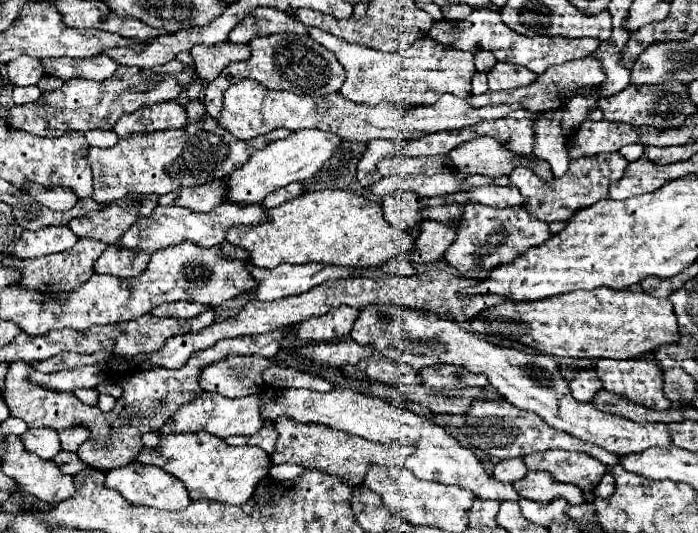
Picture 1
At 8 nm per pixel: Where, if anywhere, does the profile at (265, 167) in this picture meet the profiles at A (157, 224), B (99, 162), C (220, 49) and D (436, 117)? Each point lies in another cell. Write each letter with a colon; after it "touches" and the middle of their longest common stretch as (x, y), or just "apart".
A: touches (243, 202)
B: touches (257, 150)
C: apart
D: touches (319, 129)

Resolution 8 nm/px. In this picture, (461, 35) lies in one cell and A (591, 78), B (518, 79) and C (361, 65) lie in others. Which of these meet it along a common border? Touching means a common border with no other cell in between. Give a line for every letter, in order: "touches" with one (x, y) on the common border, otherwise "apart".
A: touches (565, 62)
B: touches (519, 64)
C: touches (449, 45)

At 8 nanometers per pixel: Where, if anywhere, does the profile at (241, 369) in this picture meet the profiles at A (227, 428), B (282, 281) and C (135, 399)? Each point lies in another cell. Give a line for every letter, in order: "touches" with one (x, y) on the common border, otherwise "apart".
A: touches (230, 397)
B: apart
C: touches (223, 360)

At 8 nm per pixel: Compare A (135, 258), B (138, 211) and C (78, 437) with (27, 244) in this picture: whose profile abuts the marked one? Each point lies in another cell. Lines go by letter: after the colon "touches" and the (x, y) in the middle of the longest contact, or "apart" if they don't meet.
A: apart
B: touches (72, 231)
C: apart

